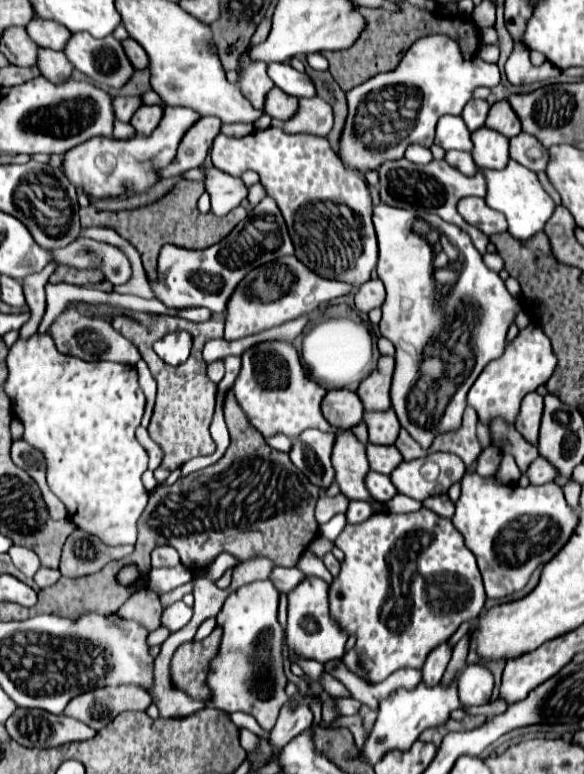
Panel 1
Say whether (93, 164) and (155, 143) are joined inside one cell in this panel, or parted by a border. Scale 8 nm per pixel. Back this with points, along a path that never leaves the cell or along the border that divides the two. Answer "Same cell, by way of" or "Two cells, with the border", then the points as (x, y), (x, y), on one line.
Same cell, by way of (91, 156)

